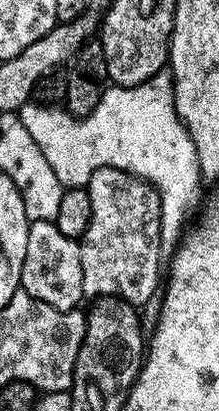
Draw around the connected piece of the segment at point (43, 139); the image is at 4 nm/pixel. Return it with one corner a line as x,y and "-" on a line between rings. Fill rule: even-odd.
163,72
152,76
136,87
111,85
109,89
103,93
102,99
99,100
90,117
75,121
73,123
75,126
70,126
72,115
69,110
58,104
37,106
37,101
34,100
22,107
20,121
25,128
28,128
29,135
43,150
44,156
48,158
53,171
59,177
60,184
65,188
85,187
91,176
101,166
117,166
120,170
136,171
137,177
145,178
161,196
162,218
159,249
167,250
167,252
173,251
183,237
184,226
199,206
202,198
199,156
195,142
187,134
174,107
174,81
169,73

